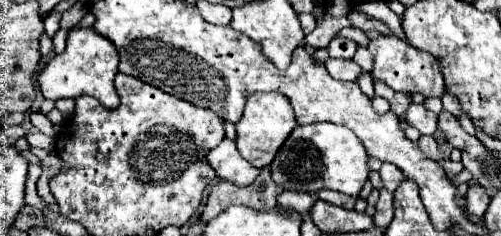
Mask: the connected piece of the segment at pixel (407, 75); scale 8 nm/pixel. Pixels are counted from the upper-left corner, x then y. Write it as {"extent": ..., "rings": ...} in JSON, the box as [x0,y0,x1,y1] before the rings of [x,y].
{"extent":[366,35,446,97],"rings":[[[380,35],[372,39],[366,47],[374,57],[374,69],[372,77],[380,83],[386,83],[390,89],[400,93],[422,93],[424,97],[442,97],[446,93],[444,77],[440,61],[424,51],[414,49],[408,41],[394,37],[394,35]]]}

